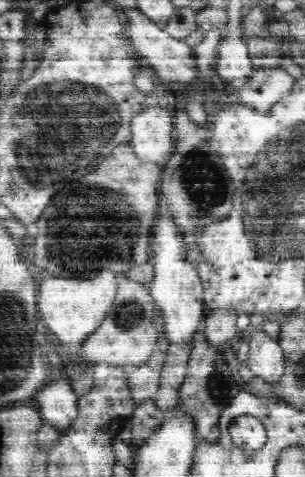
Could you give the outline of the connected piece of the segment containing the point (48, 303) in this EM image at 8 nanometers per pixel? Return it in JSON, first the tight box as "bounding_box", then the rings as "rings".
{"bounding_box":[37,271,119,347],"rings":[[[102,271],[95,278],[92,279],[74,279],[70,278],[54,278],[54,276],[46,276],[40,282],[40,288],[37,288],[38,310],[40,310],[40,317],[44,320],[52,334],[60,338],[62,344],[68,346],[81,347],[86,342],[86,339],[93,334],[94,331],[102,324],[108,312],[114,304],[116,296],[117,280],[119,273],[112,271]]]}

